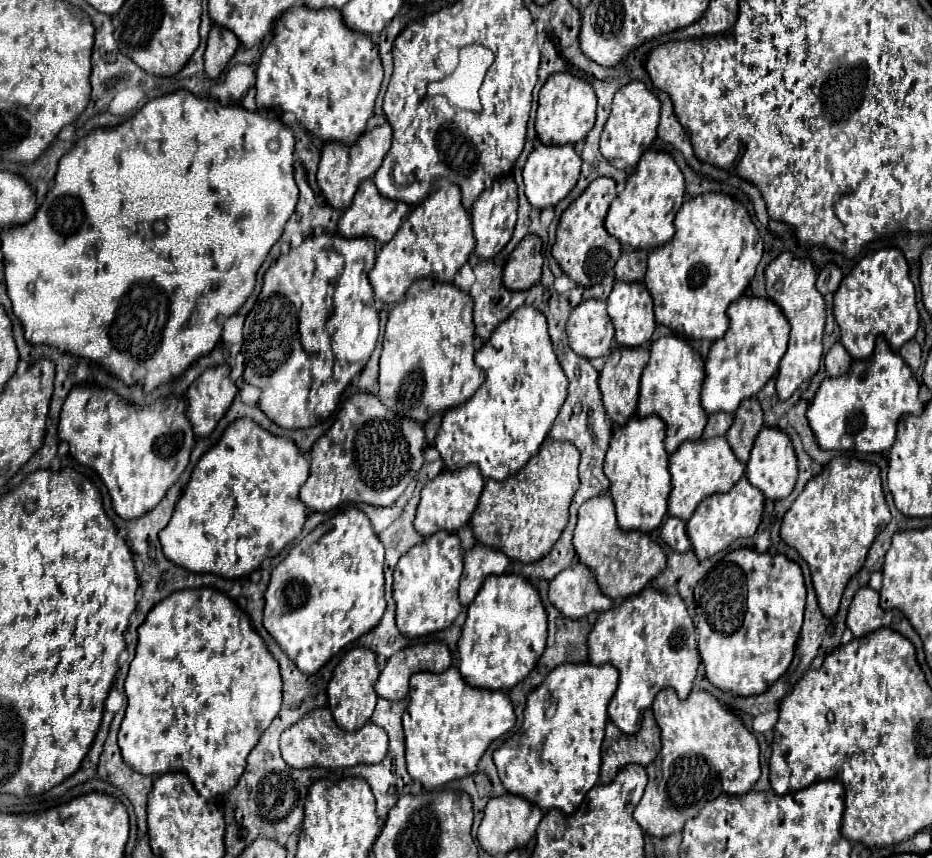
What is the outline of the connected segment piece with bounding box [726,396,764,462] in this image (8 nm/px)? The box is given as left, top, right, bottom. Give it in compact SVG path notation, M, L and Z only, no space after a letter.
M754 396L744 400L744 404L740 404L740 408L734 412L734 424L726 432L726 440L738 460L748 462L754 440L762 430L762 422L762 408Z

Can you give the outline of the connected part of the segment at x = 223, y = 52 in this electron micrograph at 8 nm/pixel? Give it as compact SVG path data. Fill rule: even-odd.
M212 26L208 36L208 46L204 52L204 72L210 80L216 80L220 72L226 68L228 60L234 56L240 42L228 28Z

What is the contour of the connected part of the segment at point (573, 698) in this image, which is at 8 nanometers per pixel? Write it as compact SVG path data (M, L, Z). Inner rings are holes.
M562 664L554 668L544 684L528 694L520 734L508 738L494 752L504 788L544 810L556 808L568 816L576 812L586 792L598 782L600 746L608 722L606 708L616 688L618 670L610 664ZM550 704L556 704L552 718L546 716Z

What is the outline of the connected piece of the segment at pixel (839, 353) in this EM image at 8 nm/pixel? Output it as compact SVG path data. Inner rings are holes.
M836 342L836 344L830 348L830 352L826 354L824 364L826 364L826 374L828 374L828 376L842 376L844 372L848 372L848 368L850 368L850 364L852 364L852 358L850 358L850 354L846 352L846 348L844 348L840 342Z

